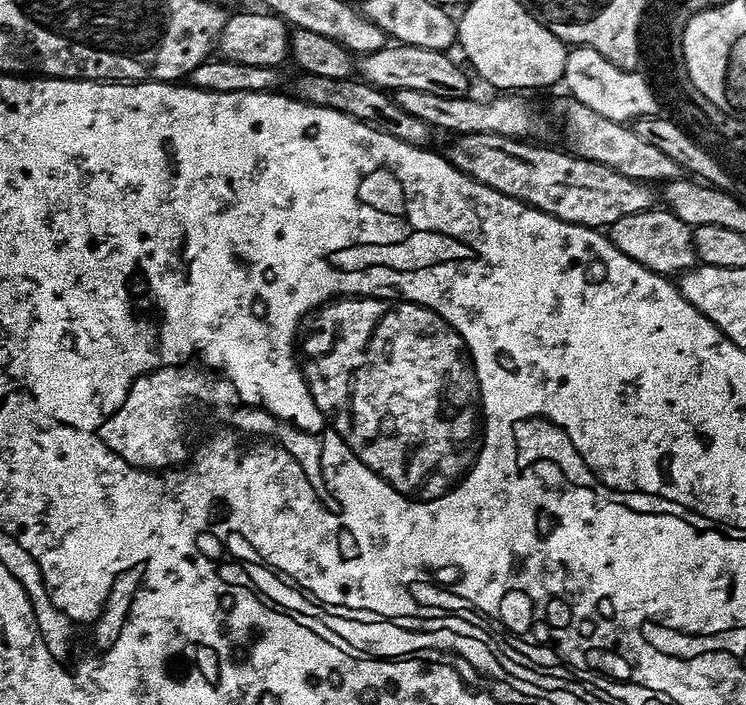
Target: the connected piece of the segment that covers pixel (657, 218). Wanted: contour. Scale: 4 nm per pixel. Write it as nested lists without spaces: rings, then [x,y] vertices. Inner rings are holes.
[[[653,206],[644,212],[618,218],[618,222],[610,226],[610,239],[614,246],[618,246],[618,250],[622,250],[622,254],[626,254],[626,258],[634,258],[634,262],[659,272],[662,276],[671,277],[695,268],[698,263],[692,237],[693,229],[686,222],[682,222],[682,218],[659,207]]]

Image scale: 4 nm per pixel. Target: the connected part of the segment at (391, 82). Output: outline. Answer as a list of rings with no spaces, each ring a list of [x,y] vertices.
[[[388,42],[382,50],[374,50],[370,54],[359,57],[358,76],[375,88],[385,89],[389,93],[398,90],[423,90],[429,94],[438,94],[442,98],[469,95],[469,73],[467,71],[464,73],[448,55],[447,51],[439,48]]]

